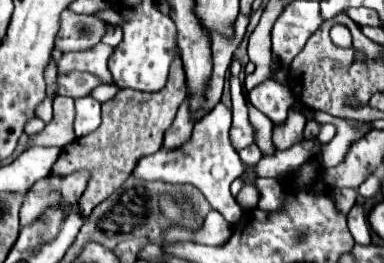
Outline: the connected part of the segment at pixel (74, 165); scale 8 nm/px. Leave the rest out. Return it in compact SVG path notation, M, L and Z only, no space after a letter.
M176 59L176 65L172 65L172 73L168 77L168 85L160 89L160 93L136 93L132 89L120 89L114 99L102 103L102 125L94 133L80 137L62 149L52 173L68 175L76 169L92 169L88 189L80 197L80 213L84 213L84 217L88 217L98 203L122 187L140 157L152 155L162 147L164 131L172 125L174 115L186 95L188 89L184 85L182 61Z

